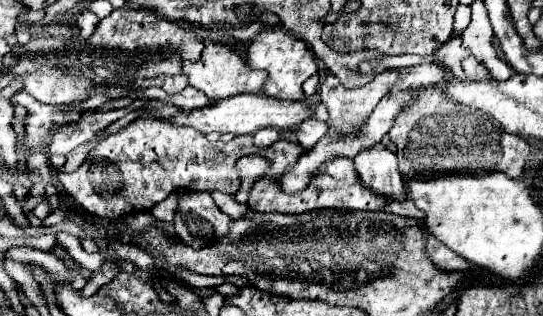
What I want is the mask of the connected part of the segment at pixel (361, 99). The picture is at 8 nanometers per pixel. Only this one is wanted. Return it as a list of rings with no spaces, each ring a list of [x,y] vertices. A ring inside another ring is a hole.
[[[383,71],[371,83],[367,83],[363,87],[345,89],[337,77],[327,75],[321,83],[321,89],[319,89],[319,99],[323,101],[323,105],[329,111],[327,135],[353,135],[353,131],[361,131],[361,123],[365,123],[365,119],[369,117],[369,111],[373,111],[373,107],[377,107],[377,101],[389,93],[389,89],[397,81],[397,77],[399,75],[395,71]]]

